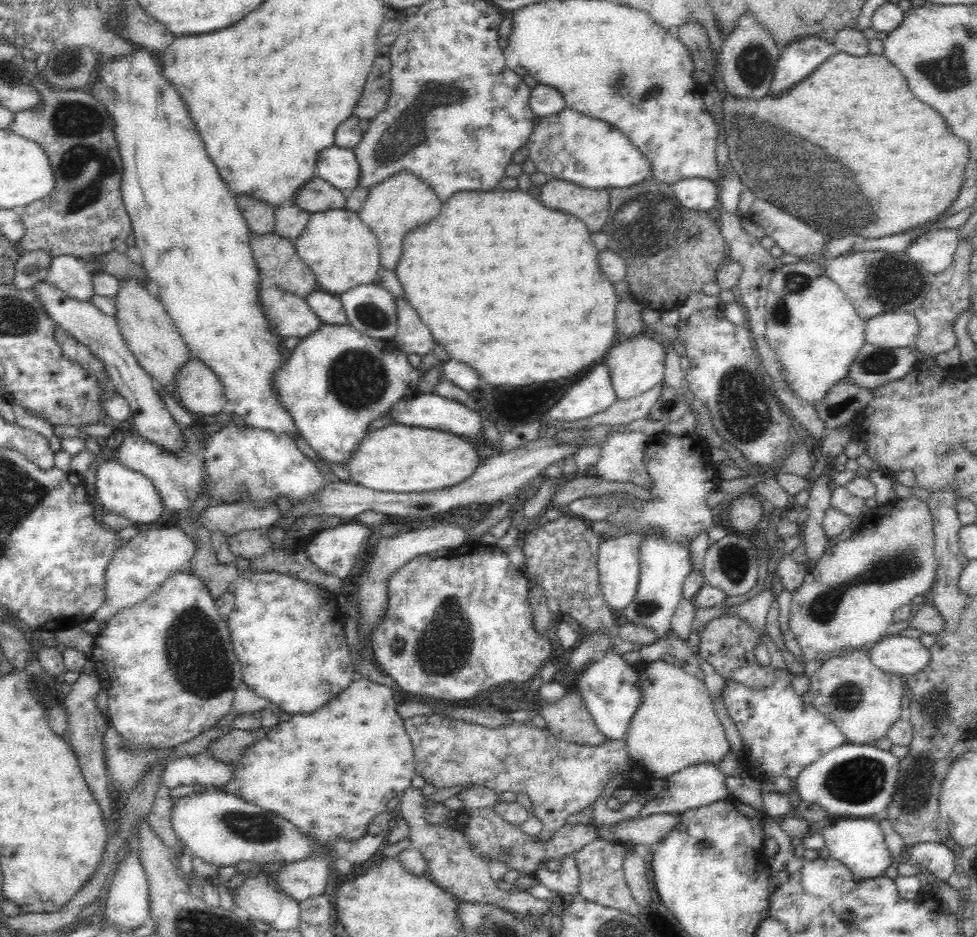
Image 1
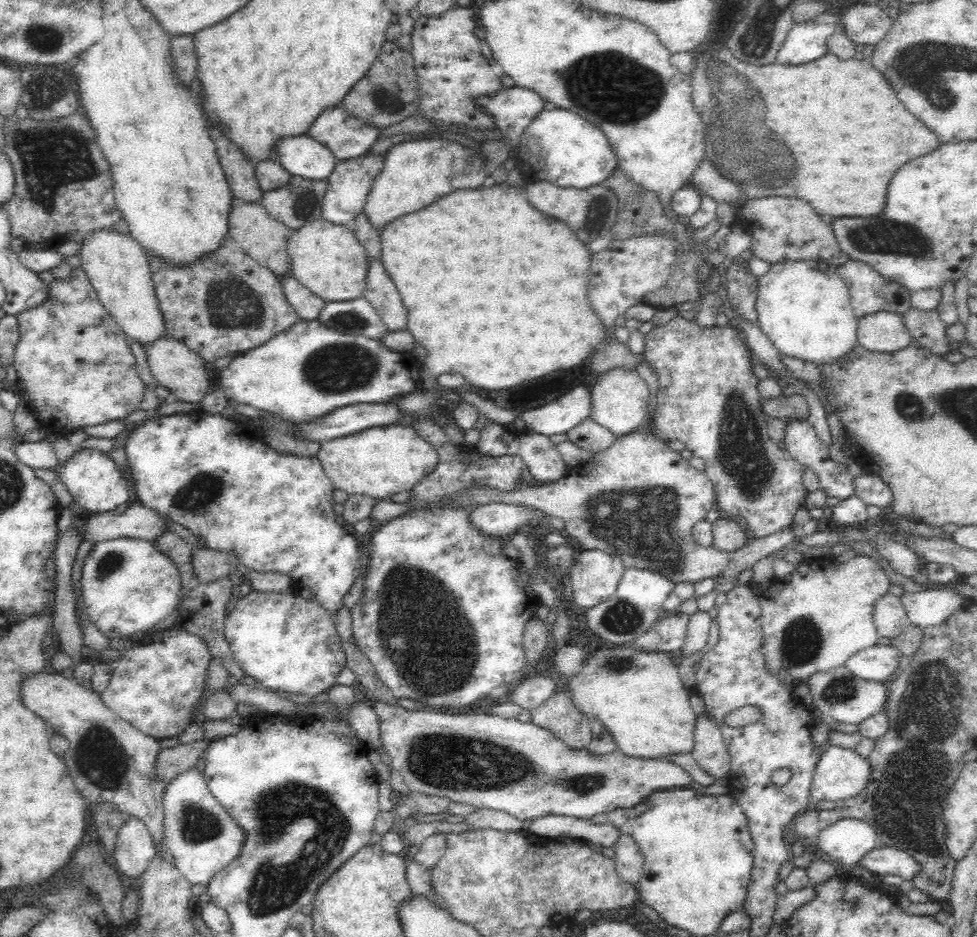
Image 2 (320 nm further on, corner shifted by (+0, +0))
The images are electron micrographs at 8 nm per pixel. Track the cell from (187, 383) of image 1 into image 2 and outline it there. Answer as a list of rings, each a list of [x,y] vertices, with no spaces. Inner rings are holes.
[[[160,336],[154,342],[144,346],[146,360],[150,367],[150,372],[158,386],[166,387],[171,394],[175,394],[180,401],[201,402],[212,386],[212,376],[206,370],[205,362],[188,349],[182,341],[174,340],[168,336]]]

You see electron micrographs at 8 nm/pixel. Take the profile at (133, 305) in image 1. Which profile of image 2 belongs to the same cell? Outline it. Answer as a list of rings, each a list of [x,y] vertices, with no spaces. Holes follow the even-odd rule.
[[[92,230],[80,242],[78,255],[80,257],[80,268],[86,273],[90,285],[94,287],[94,292],[98,295],[99,301],[120,325],[127,338],[137,340],[145,346],[150,342],[154,342],[160,336],[167,336],[164,321],[162,321],[162,313],[158,309],[158,299],[154,294],[154,283],[152,283],[150,269],[148,268],[147,253],[134,238],[129,234],[122,234],[114,230]]]

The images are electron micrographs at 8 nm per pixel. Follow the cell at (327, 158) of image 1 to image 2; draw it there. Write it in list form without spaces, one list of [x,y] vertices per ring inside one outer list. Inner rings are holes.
[[[307,133],[284,136],[274,142],[271,160],[278,162],[291,176],[325,180],[333,172],[336,157]]]

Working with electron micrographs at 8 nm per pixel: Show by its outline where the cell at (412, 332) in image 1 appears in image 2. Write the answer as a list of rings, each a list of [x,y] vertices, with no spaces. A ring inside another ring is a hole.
[[[368,258],[363,297],[376,309],[389,331],[407,329],[406,308],[384,265],[375,258]]]

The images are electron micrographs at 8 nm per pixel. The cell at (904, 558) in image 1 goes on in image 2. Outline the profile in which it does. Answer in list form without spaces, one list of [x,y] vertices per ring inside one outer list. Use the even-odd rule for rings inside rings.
[[[861,553],[843,564],[837,563],[833,557],[812,558],[798,564],[792,573],[770,580],[770,586],[758,595],[765,670],[776,677],[785,670],[796,682],[806,682],[818,672],[843,666],[859,650],[876,645],[879,636],[872,622],[872,610],[874,602],[888,593],[891,583],[878,561]]]

